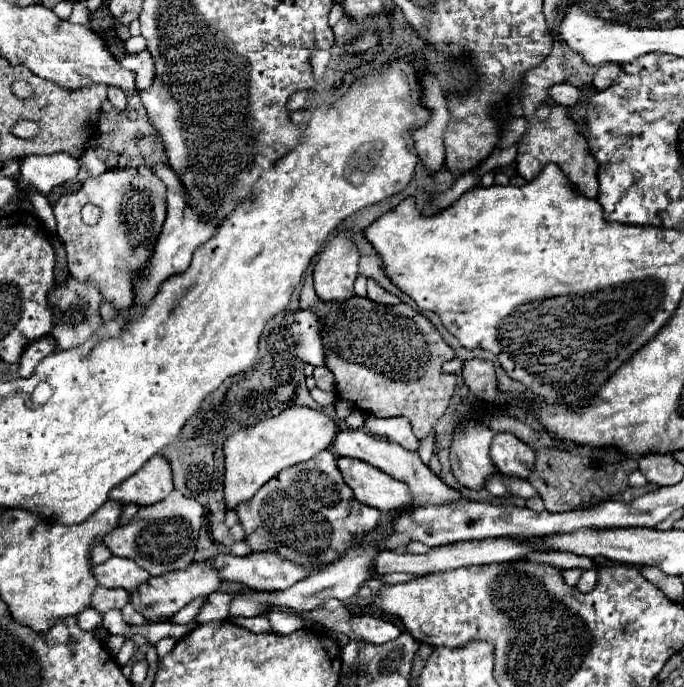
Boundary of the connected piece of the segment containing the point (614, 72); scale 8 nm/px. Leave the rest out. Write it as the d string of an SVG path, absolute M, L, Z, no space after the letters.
M618 64L600 66L600 70L598 70L596 76L594 76L594 86L596 86L596 90L608 88L608 86L614 82L614 78L618 76L618 72L620 72L620 66L618 66Z

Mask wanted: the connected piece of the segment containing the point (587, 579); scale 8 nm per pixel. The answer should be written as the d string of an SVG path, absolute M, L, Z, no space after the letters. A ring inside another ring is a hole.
M586 570L582 574L582 578L580 578L580 582L576 584L576 588L580 592L592 592L594 586L596 586L596 582L598 582L598 572L596 570Z

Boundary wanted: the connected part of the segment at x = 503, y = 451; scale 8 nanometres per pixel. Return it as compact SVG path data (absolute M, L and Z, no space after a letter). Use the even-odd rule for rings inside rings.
M496 432L492 438L490 458L498 472L506 476L526 478L530 464L534 464L534 450L508 432Z

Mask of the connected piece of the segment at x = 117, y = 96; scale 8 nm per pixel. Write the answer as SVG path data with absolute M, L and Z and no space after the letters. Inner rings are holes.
M108 88L108 100L112 102L112 106L114 106L116 112L124 112L128 108L126 94L120 88Z

